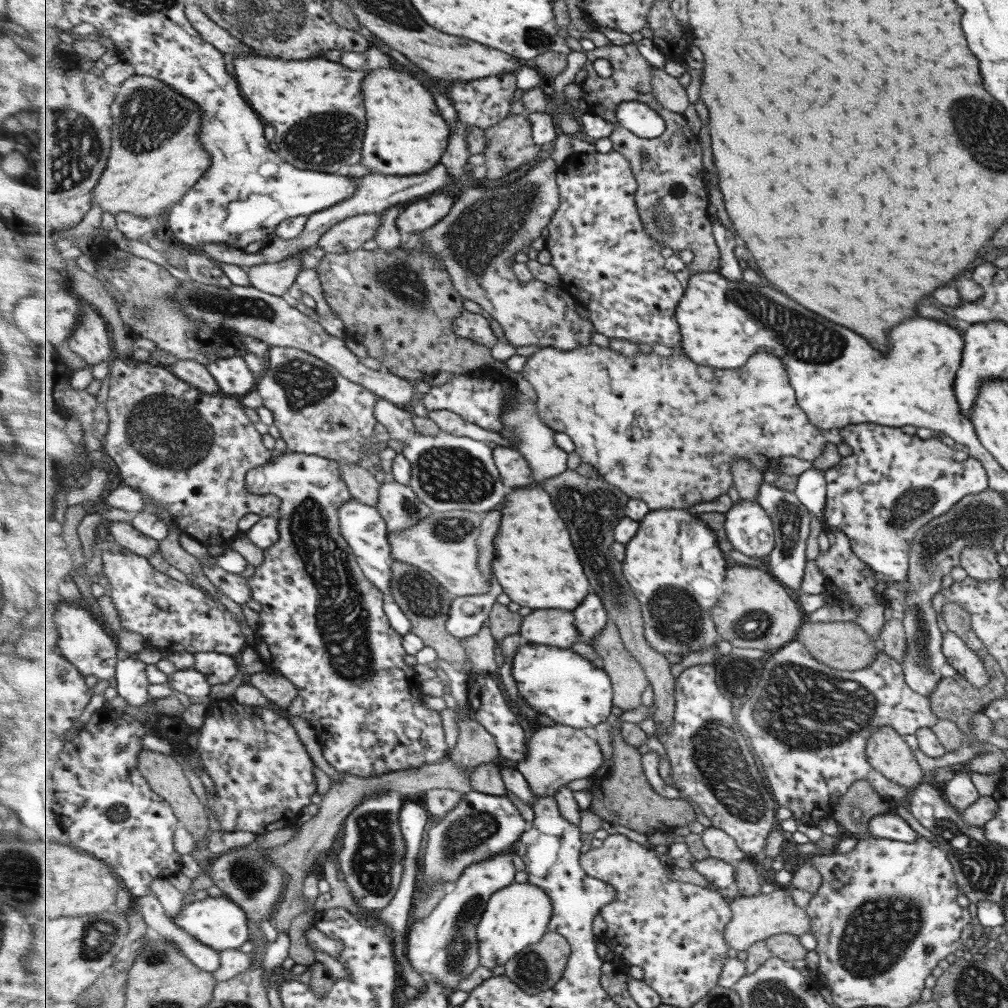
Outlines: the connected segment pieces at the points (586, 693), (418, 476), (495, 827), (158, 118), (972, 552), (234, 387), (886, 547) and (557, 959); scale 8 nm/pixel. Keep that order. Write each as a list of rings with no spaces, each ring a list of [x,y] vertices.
[[[520,644],[513,658],[512,677],[514,678],[520,696],[541,715],[546,715],[555,723],[567,726],[589,728],[609,722],[613,717],[611,708],[614,706],[614,690],[611,678],[604,669],[595,668],[593,662],[585,660],[581,654],[572,649],[562,649],[543,644]]]
[[[382,397],[375,404],[375,418],[386,427],[390,438],[404,443],[402,453],[412,464],[409,485],[434,511],[463,510],[488,514],[505,502],[510,488],[503,483],[494,461],[494,449],[489,448],[487,442],[443,431],[436,435],[419,434],[413,424],[412,411]]]
[[[468,790],[463,794],[459,805],[429,829],[429,840],[426,842],[422,860],[422,865],[426,867],[423,872],[427,880],[427,890],[431,890],[431,886],[435,884],[445,882],[455,885],[469,866],[490,860],[499,854],[516,852],[522,834],[528,828],[527,820],[521,816],[519,808],[507,795]]]
[[[136,74],[117,88],[111,113],[114,119],[112,149],[105,172],[95,188],[93,204],[99,205],[103,211],[108,211],[113,216],[125,211],[154,219],[163,214],[163,210],[179,202],[213,164],[211,153],[205,149],[201,141],[202,135],[199,135],[202,133],[204,111],[193,99],[184,96],[163,80]]]
[[[979,546],[963,548],[958,566],[961,566],[970,578],[979,581],[997,579],[1004,575],[1004,568],[996,562],[996,554]]]
[[[223,357],[207,366],[225,395],[244,396],[255,389],[257,378],[243,357]]]
[[[870,422],[843,426],[838,429],[838,433],[852,452],[840,457],[835,466],[823,473],[823,525],[839,530],[847,538],[851,553],[873,573],[883,574],[897,582],[906,580],[909,550],[915,532],[927,524],[929,519],[946,513],[951,505],[966,494],[977,494],[987,489],[985,469],[975,458],[959,455],[956,448],[946,446],[934,436],[919,439],[917,435],[904,434],[897,427]]]
[[[549,930],[537,944],[527,946],[519,955],[507,961],[504,966],[505,974],[527,993],[535,995],[553,988],[561,980],[566,972],[571,953],[571,944],[567,938]]]

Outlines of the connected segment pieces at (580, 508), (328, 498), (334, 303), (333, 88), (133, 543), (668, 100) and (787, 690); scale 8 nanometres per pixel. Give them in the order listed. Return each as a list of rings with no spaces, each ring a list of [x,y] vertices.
[[[571,469],[547,479],[543,487],[555,500],[555,506],[559,506],[559,512],[563,514],[567,526],[571,526],[571,536],[575,538],[575,548],[579,550],[579,556],[587,566],[593,592],[602,599],[610,620],[615,620],[615,624],[620,629],[627,650],[630,650],[635,659],[642,664],[650,680],[656,705],[654,720],[657,731],[653,736],[658,739],[661,734],[669,734],[673,730],[673,722],[675,722],[673,718],[676,712],[676,680],[671,670],[672,665],[661,652],[657,652],[647,642],[643,610],[624,574],[622,562],[619,562],[613,554],[613,544],[616,542],[615,527],[627,516],[626,508],[630,497],[618,486],[607,482],[605,478],[586,478]]]
[[[287,450],[275,454],[269,464],[251,469],[247,473],[247,492],[259,495],[275,494],[277,497],[281,497],[281,506],[279,506],[277,512],[280,520],[280,540],[264,551],[264,562],[256,568],[254,574],[249,578],[249,585],[253,592],[252,599],[262,607],[259,613],[261,623],[256,630],[254,645],[265,664],[275,669],[283,677],[293,681],[299,689],[299,696],[289,705],[289,715],[299,716],[317,730],[316,736],[319,737],[318,741],[322,746],[321,750],[324,758],[336,770],[345,772],[345,774],[370,778],[398,772],[399,770],[419,768],[423,765],[445,760],[450,749],[445,742],[445,730],[443,730],[443,720],[441,720],[439,711],[431,710],[427,705],[423,705],[423,682],[421,682],[417,670],[405,662],[407,651],[403,646],[403,635],[391,626],[390,618],[384,609],[384,593],[363,573],[352,546],[346,540],[346,536],[342,534],[339,508],[345,502],[352,500],[353,495],[351,495],[349,486],[342,478],[341,463],[317,455],[295,453]]]
[[[380,247],[371,251],[361,248],[346,253],[328,252],[323,253],[317,273],[326,302],[344,322],[346,336],[367,346],[369,356],[377,359],[383,370],[389,370],[404,379],[423,381],[437,376],[439,372],[463,374],[490,365],[509,378],[519,392],[537,403],[536,391],[521,372],[509,370],[504,362],[491,358],[486,346],[463,338],[454,331],[454,319],[465,311],[465,298],[456,289],[451,274],[445,270],[437,254],[423,252],[420,248],[413,253],[406,253],[401,248],[397,248],[397,252],[385,252]]]
[[[233,56],[235,75],[242,94],[251,103],[255,111],[275,129],[273,138],[279,150],[278,154],[287,162],[301,170],[327,172],[329,174],[349,174],[350,166],[361,164],[363,159],[363,136],[367,128],[365,116],[365,94],[363,80],[367,72],[349,70],[340,61],[331,62],[327,58],[309,58],[308,60],[287,60],[271,57]]]
[[[110,520],[107,522],[109,524],[109,537],[120,544],[121,547],[127,547],[135,554],[145,556],[148,559],[154,552],[160,552],[160,542],[135,529],[130,520],[126,522]]]
[[[654,68],[654,88],[661,105],[675,113],[683,113],[689,106],[687,88],[679,80],[670,76],[664,69]]]
[[[794,639],[789,644],[781,647],[776,652],[771,653],[770,656],[766,655],[761,658],[741,658],[737,654],[727,653],[725,655],[720,655],[717,658],[717,666],[715,666],[715,682],[719,682],[721,690],[726,694],[726,697],[734,702],[735,708],[739,710],[737,713],[737,722],[743,730],[747,730],[747,734],[751,736],[751,744],[753,744],[753,750],[757,750],[759,754],[759,760],[763,763],[764,773],[767,774],[769,783],[771,783],[771,790],[776,798],[776,802],[779,802],[780,807],[789,808],[795,819],[799,820],[803,824],[815,825],[819,822],[821,818],[830,818],[833,814],[833,806],[830,804],[829,796],[843,796],[847,793],[855,782],[863,781],[869,782],[871,788],[877,792],[877,796],[881,796],[881,799],[891,805],[896,807],[900,804],[905,805],[905,798],[908,795],[909,789],[903,786],[893,784],[893,782],[887,780],[880,772],[871,768],[866,761],[866,755],[864,753],[866,748],[866,740],[875,732],[875,729],[881,726],[889,726],[897,734],[906,735],[914,734],[918,728],[931,728],[935,723],[937,723],[937,716],[929,710],[928,697],[923,696],[913,690],[911,690],[907,684],[905,684],[904,677],[902,674],[901,666],[895,661],[888,658],[887,654],[882,651],[877,652],[876,660],[866,668],[862,670],[836,670],[819,662],[817,658],[811,655],[811,651],[805,647],[805,643],[799,641],[799,639]]]

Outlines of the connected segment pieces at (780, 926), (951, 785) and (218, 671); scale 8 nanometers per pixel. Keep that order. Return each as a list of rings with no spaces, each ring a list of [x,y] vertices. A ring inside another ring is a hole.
[[[775,887],[768,894],[760,893],[755,896],[737,896],[730,900],[731,909],[733,909],[733,918],[727,924],[725,934],[727,941],[731,943],[731,948],[740,951],[751,948],[756,942],[766,940],[778,934],[807,934],[811,929],[811,920],[805,913],[805,908],[797,906],[791,893],[780,887]]]
[[[957,771],[941,786],[941,793],[946,802],[959,814],[979,797],[970,776]]]
[[[198,652],[194,658],[194,668],[209,680],[211,686],[231,682],[241,669],[239,659],[234,655],[220,652]]]

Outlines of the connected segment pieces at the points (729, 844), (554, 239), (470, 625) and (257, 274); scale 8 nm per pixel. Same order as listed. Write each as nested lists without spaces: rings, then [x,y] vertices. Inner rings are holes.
[[[713,826],[707,827],[702,837],[711,857],[720,858],[734,864],[749,857],[749,854],[737,845],[737,841],[723,829]]]
[[[613,150],[608,153],[573,153],[560,167],[558,184],[561,205],[549,223],[545,248],[552,254],[551,264],[561,274],[561,288],[590,312],[590,320],[599,334],[637,344],[658,342],[680,349],[682,328],[677,307],[684,295],[683,286],[674,272],[667,270],[666,258],[661,256],[664,245],[645,230],[636,200],[639,184],[629,159]]]
[[[493,577],[489,580],[489,588],[485,595],[454,597],[447,622],[447,629],[453,636],[464,641],[481,632],[497,603],[497,596],[502,593],[501,587]]]
[[[295,253],[280,263],[259,264],[247,270],[249,282],[259,290],[286,298],[287,290],[303,270],[301,253]]]

